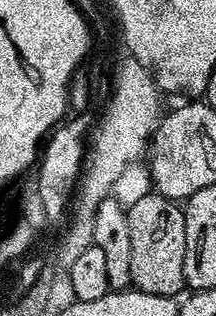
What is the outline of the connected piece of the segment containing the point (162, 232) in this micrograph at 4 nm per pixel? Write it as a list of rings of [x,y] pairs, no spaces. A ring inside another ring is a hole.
[[[161,192],[140,196],[136,204],[128,207],[128,232],[132,235],[132,272],[130,280],[135,290],[143,290],[156,296],[174,298],[184,290],[184,256],[186,255],[186,212],[175,199],[165,198]]]

